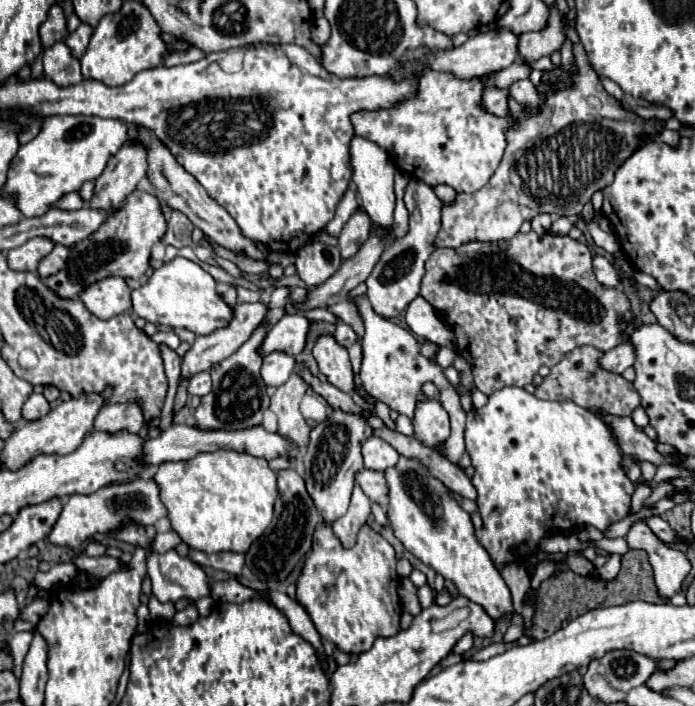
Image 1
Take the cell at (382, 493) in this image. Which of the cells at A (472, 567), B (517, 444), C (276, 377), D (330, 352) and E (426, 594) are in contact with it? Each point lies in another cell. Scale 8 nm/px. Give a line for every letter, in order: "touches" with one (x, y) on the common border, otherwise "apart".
A: touches (387, 488)
B: apart
C: apart
D: apart
E: apart

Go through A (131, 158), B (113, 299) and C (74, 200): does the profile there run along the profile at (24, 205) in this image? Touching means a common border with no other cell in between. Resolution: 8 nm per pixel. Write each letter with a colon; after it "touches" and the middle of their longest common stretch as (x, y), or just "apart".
A: touches (109, 159)
B: apart
C: touches (62, 195)

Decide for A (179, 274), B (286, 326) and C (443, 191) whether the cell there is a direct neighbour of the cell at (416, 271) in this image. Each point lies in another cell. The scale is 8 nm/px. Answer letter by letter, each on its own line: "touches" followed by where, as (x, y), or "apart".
A: apart
B: apart
C: touches (437, 196)

